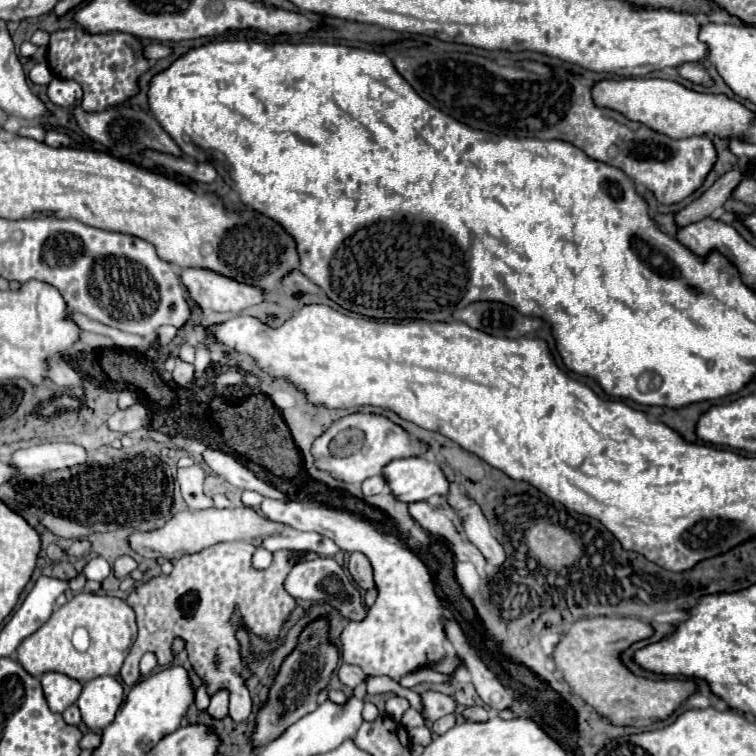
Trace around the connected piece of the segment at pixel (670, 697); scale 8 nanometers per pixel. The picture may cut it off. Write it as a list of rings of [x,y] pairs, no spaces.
[[[583,618],[571,624],[553,650],[553,662],[561,672],[565,684],[571,686],[585,704],[597,710],[615,726],[651,726],[653,722],[665,720],[681,702],[685,702],[693,692],[695,684],[691,680],[649,680],[633,676],[617,658],[635,640],[649,638],[653,628],[637,618]]]

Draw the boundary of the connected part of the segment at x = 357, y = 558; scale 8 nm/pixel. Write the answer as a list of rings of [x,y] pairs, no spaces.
[[[353,552],[351,558],[349,558],[349,572],[353,576],[353,580],[359,584],[359,588],[363,590],[369,590],[375,586],[373,582],[373,568],[371,568],[371,562],[367,560],[365,554],[361,552]]]

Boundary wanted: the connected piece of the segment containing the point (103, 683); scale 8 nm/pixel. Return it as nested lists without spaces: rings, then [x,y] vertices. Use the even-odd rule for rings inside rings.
[[[99,676],[83,684],[79,696],[79,710],[83,722],[91,730],[103,730],[115,718],[117,708],[123,702],[123,686],[113,676]]]

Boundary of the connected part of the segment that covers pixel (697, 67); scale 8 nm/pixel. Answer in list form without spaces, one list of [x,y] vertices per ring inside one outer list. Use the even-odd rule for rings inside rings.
[[[701,62],[679,64],[677,66],[677,74],[681,78],[685,78],[685,80],[691,80],[693,84],[701,84],[701,86],[707,86],[707,88],[713,86],[713,80],[707,76],[707,68]]]

